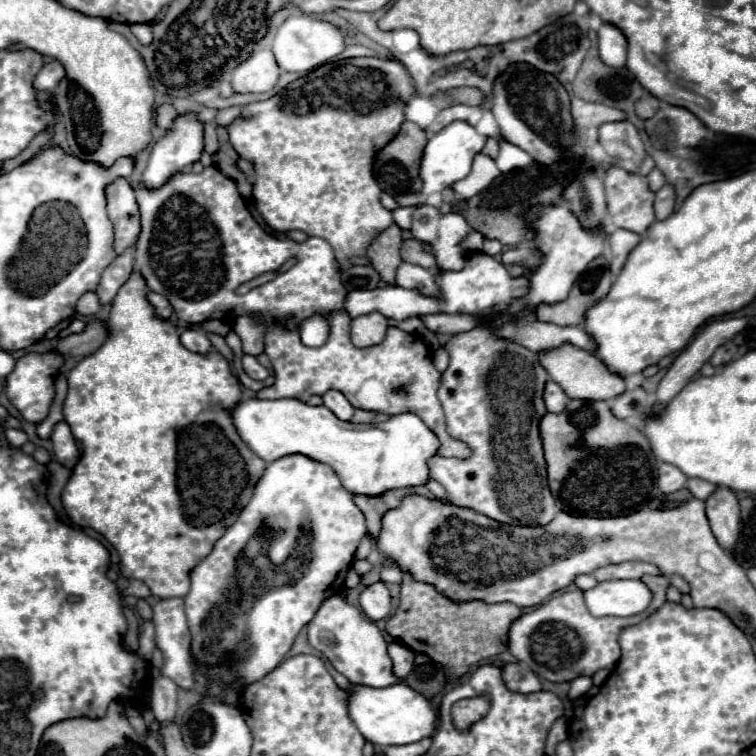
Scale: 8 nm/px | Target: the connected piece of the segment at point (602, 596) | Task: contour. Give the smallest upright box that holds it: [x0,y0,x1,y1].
[585,579,653,617]

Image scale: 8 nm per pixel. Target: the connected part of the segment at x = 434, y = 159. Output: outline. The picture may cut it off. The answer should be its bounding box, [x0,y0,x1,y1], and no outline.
[421,121,487,197]

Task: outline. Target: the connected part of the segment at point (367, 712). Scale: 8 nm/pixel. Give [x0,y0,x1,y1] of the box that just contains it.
[345,683,437,747]

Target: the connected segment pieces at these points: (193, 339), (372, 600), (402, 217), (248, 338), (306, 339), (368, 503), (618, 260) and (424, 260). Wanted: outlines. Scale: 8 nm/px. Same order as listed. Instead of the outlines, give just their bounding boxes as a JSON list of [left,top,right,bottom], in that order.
[[181,329,211,355],[361,583,391,621],[391,207,415,229],[233,315,265,355],[301,315,329,347],[353,487,433,537],[609,229,641,275],[401,239,437,269]]

